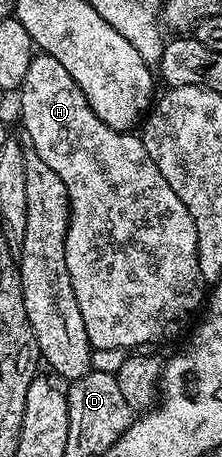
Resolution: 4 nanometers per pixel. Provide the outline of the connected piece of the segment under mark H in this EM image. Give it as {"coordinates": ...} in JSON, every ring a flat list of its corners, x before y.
{"coordinates":[[45,54,35,55,34,60,28,66,28,74,24,74,24,82,20,89,22,95,22,124,26,127,26,136,30,139,29,147,56,174,60,174,60,182,68,192,70,199,70,221,66,231,66,261,68,262,68,274,72,278,72,290,76,294,76,306,80,306,80,318,84,318,84,330,88,330,91,349,116,350,125,348,127,350,138,350,141,344,154,344,157,340,170,340,173,336,181,337,187,331,186,323,194,311,197,313,204,304,204,281,200,274,200,262,198,261,198,239,196,238,196,226,192,222,192,214,176,198,176,190,164,182,164,174,152,162,148,150,143,146,141,139,133,131,118,132,112,126,100,122,96,114,88,106,80,86,72,82,72,74,56,62,56,58]]}

